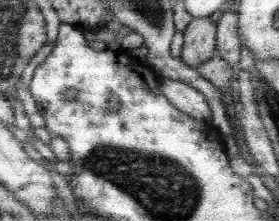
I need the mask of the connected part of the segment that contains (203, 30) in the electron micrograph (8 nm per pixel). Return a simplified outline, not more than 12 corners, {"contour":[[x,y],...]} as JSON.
{"contour":[[193,18],[178,59],[196,67],[214,53],[215,22]]}

